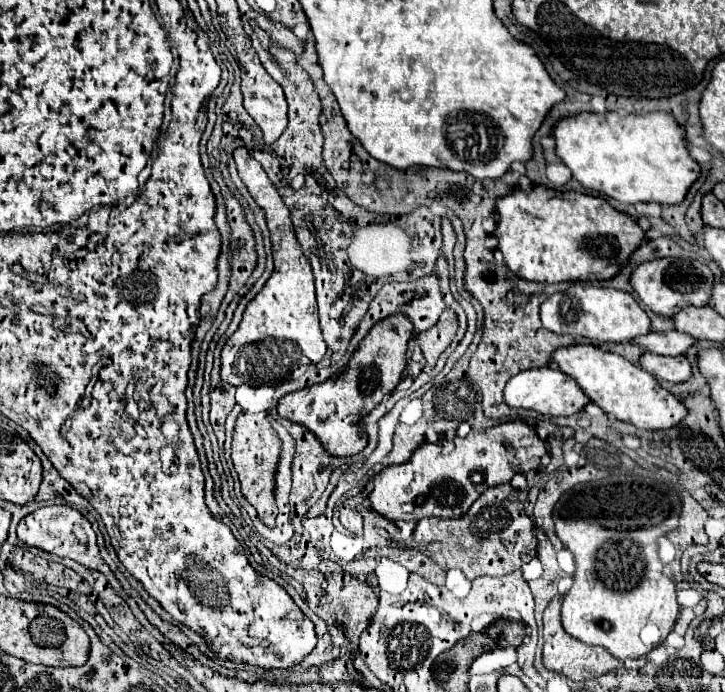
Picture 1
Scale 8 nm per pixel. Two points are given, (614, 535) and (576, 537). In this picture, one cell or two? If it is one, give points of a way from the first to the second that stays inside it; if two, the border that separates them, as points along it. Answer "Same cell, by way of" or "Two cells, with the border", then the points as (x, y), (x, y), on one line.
Same cell, by way of (595, 541)

